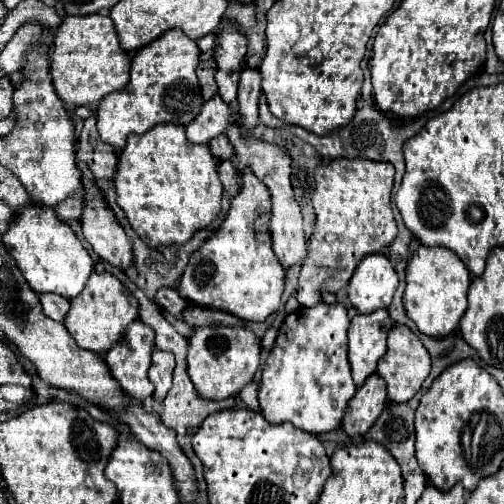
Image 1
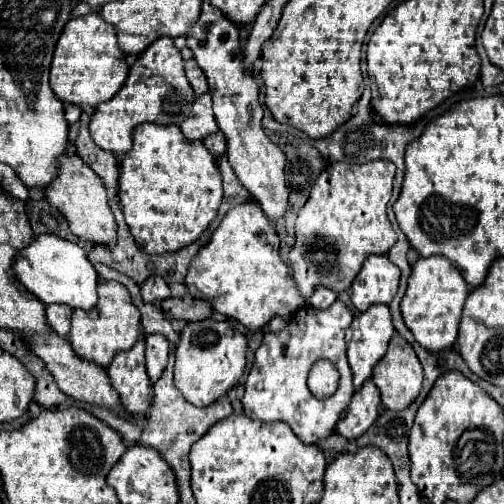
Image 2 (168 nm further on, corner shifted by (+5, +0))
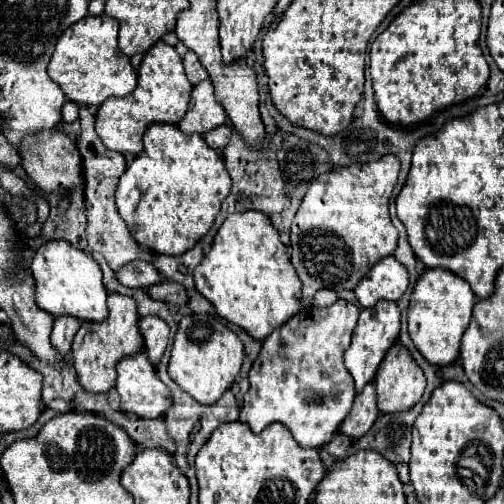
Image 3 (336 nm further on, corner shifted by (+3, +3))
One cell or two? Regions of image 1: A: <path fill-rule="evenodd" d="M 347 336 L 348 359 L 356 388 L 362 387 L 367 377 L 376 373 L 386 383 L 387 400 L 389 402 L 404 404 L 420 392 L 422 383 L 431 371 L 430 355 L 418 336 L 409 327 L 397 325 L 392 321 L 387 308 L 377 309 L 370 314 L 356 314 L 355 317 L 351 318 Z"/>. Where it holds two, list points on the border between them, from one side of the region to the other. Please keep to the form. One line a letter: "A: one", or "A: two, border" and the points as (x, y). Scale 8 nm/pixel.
A: two, border (395, 324), (387, 332), (386, 350), (376, 365), (376, 372)

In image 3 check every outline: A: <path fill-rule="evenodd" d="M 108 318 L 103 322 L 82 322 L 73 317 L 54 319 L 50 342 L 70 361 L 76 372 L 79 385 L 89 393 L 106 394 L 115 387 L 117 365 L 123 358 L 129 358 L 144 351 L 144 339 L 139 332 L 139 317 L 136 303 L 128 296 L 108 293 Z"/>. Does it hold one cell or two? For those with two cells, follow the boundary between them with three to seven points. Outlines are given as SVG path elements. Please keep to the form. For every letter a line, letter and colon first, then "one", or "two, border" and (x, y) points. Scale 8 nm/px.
A: two, border (82, 322), (73, 336), (68, 358)

